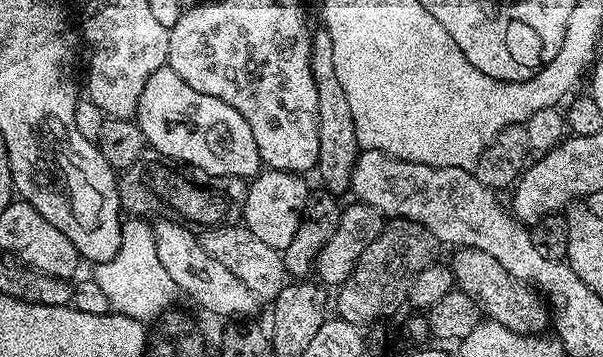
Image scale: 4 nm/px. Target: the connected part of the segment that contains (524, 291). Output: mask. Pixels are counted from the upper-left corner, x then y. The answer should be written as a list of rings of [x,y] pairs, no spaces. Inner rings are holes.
[[[465,246],[452,254],[455,255],[449,259],[449,265],[456,287],[478,303],[488,319],[519,334],[542,335],[546,326],[548,329],[548,303],[530,285],[510,275],[488,252]]]

